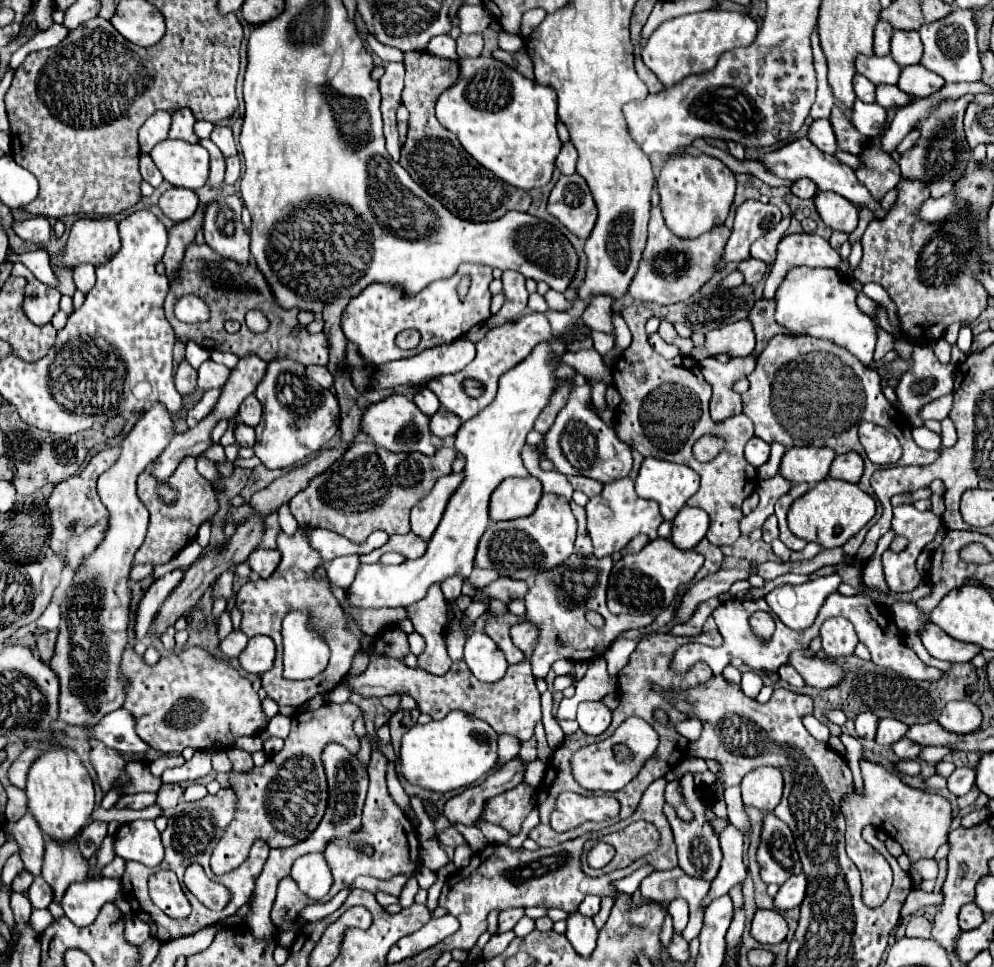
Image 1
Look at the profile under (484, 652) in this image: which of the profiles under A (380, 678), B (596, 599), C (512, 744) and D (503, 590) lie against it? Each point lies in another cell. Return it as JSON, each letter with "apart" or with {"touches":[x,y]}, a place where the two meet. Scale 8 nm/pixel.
{"A":{"touches":[479,679]},"B":{"touches":[499,647]},"C":"apart","D":"apart"}

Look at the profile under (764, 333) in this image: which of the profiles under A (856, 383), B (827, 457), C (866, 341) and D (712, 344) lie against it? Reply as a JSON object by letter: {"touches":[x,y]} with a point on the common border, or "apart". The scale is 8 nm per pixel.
{"A":{"touches":[772,338]},"B":"apart","C":{"touches":[777,321]},"D":{"touches":[754,333]}}

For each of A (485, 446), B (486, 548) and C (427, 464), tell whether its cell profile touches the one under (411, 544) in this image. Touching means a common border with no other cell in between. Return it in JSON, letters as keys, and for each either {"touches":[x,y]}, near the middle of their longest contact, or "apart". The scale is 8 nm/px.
{"A":{"touches":[422,554]},"B":"apart","C":{"touches":[400,534]}}

